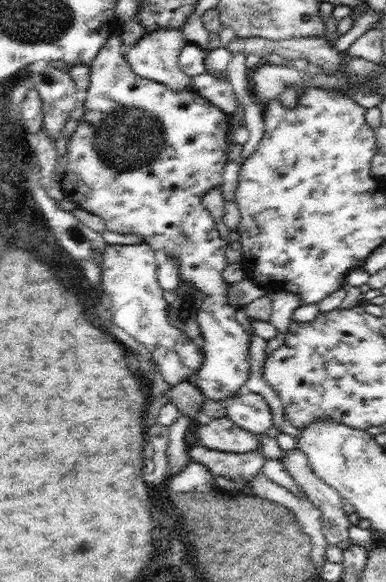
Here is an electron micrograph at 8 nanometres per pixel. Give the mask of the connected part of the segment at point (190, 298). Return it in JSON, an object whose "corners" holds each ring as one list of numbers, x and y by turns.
{"corners":[[180,282,176,286,176,294,178,294,178,298,168,308,170,324,176,326,182,334,186,334,198,348,202,348,204,338,202,338,202,332,198,326,198,310,200,310,200,302,202,302,202,292,192,284]]}

